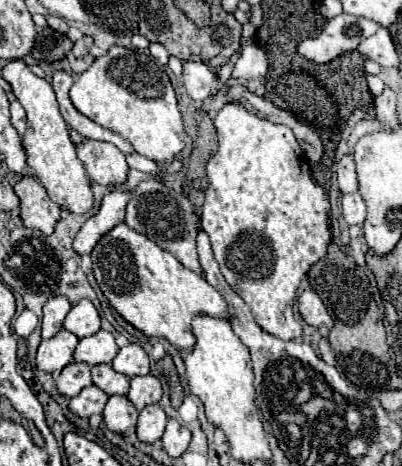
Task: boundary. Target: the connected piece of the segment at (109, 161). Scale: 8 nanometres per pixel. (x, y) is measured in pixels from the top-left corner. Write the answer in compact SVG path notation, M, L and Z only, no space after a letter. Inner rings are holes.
M85 140L83 144L77 144L77 156L85 164L91 182L97 182L101 186L125 184L129 166L117 146L97 140Z

